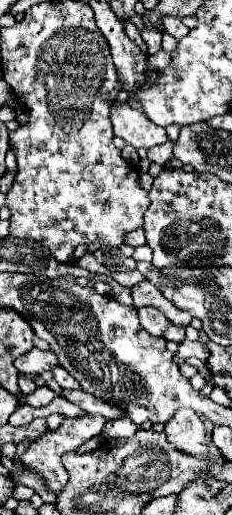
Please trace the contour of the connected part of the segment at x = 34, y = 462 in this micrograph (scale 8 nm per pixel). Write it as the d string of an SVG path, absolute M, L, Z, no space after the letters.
M85 415L85 417L79 417L79 419L67 417L67 419L61 423L59 429L47 433L47 437L41 437L39 441L31 443L29 449L21 455L21 463L27 465L27 467L31 467L31 469L35 469L37 473L41 473L41 475L45 477L49 489L57 493L57 491L63 489L63 485L67 483L67 471L65 471L63 465L61 465L61 455L67 453L67 451L75 451L75 449L77 449L79 445L83 445L87 439L99 435L101 429L103 429L103 425L105 425L103 417L93 417L93 415Z

